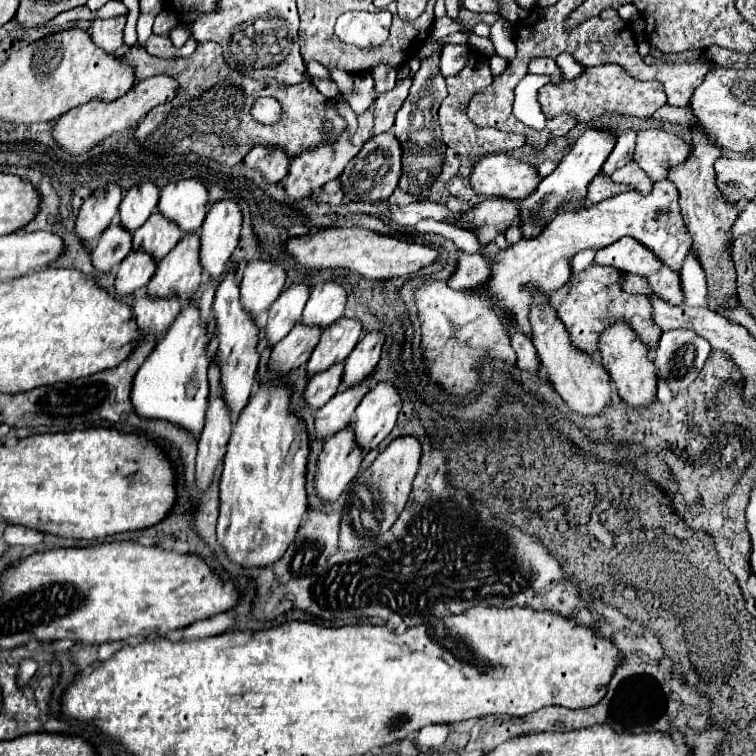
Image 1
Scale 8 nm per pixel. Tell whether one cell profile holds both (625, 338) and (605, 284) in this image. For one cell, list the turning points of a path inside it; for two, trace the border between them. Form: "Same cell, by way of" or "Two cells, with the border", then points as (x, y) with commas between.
Two cells, with the border (597, 342), (605, 327), (611, 326), (617, 321), (626, 321), (632, 325), (640, 340), (646, 346), (649, 346), (651, 350)

